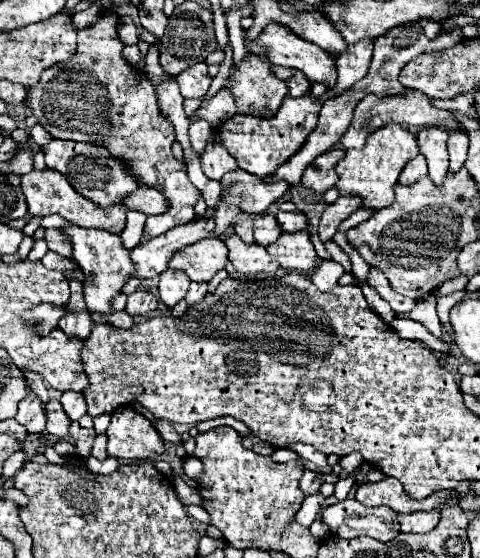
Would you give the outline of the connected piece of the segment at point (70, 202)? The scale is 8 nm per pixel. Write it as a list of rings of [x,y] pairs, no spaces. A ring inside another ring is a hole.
[[[34,169],[32,173],[26,173],[22,177],[22,193],[28,201],[28,211],[32,215],[50,215],[50,213],[58,213],[64,219],[76,223],[78,227],[98,227],[98,229],[106,229],[110,233],[120,233],[126,225],[126,209],[122,205],[112,205],[112,207],[100,207],[96,203],[92,203],[90,199],[82,197],[80,193],[76,193],[72,189],[72,185],[66,181],[66,177],[62,173],[56,173],[54,169]]]

